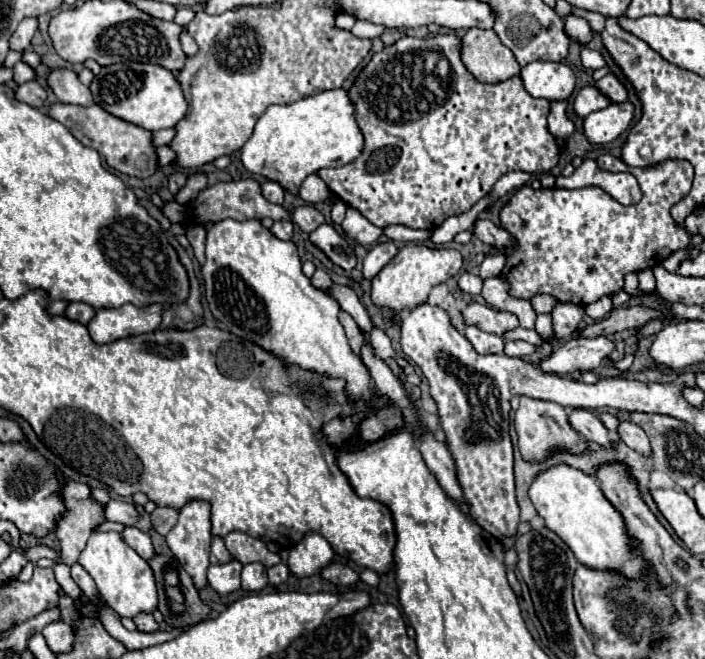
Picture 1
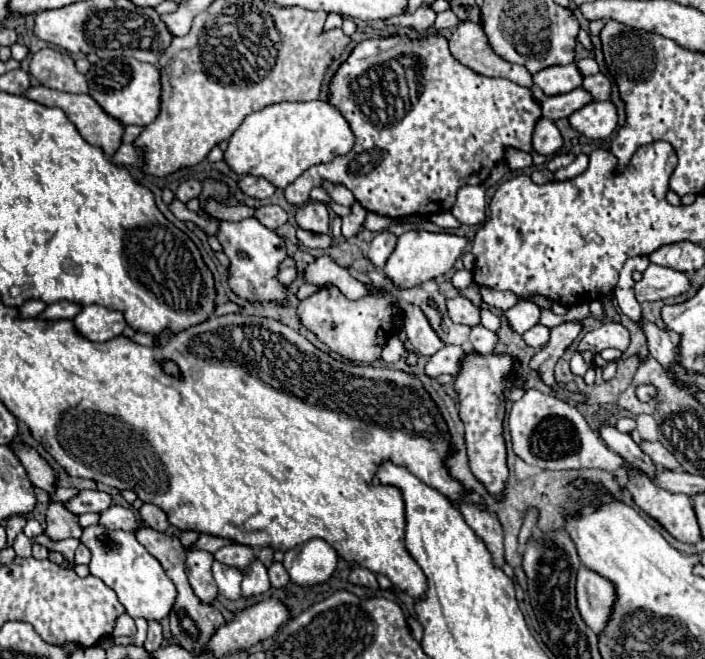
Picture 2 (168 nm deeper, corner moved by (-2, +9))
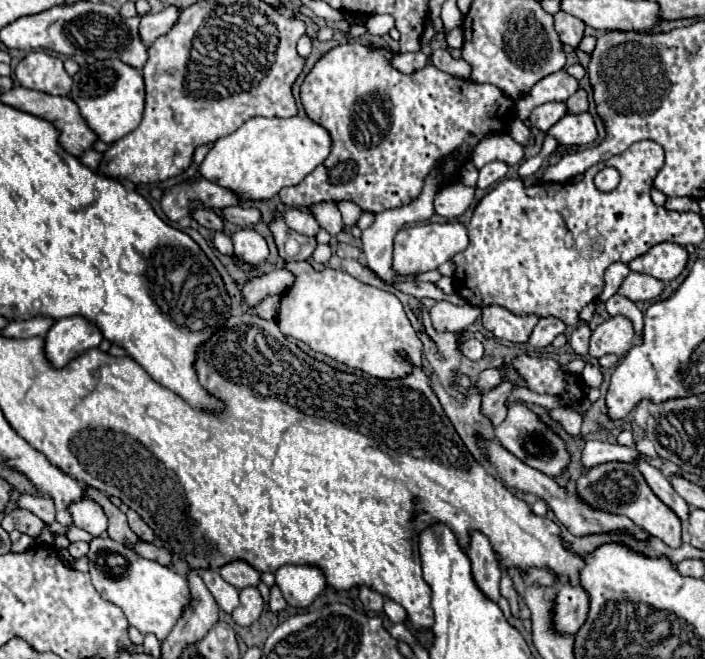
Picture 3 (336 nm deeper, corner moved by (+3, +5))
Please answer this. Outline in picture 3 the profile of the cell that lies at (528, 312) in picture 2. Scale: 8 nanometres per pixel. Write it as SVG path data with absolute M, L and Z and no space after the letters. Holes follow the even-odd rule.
M484 306L482 322L496 338L510 342L528 342L532 328L538 324L538 316L516 316L500 306Z

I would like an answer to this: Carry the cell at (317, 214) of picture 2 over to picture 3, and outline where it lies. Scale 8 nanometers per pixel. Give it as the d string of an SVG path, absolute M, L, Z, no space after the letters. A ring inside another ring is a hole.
M288 208L284 214L284 222L296 230L298 234L306 234L306 236L316 236L320 230L318 220L312 216L310 210L302 210L302 208Z

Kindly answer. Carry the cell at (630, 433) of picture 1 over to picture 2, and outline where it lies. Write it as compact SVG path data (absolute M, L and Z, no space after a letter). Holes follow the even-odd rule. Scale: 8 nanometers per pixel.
M643 440L641 442L641 450L645 454L649 454L653 458L653 462L657 466L661 464L665 470L681 470L681 464L675 460L675 456L667 448L663 448L659 442L647 442L647 440Z

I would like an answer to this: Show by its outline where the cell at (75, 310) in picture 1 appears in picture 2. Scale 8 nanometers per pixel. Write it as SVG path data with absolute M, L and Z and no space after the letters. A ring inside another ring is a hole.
M55 302L55 304L47 306L37 318L43 318L43 320L73 320L79 310L81 310L81 306L77 306L73 302Z

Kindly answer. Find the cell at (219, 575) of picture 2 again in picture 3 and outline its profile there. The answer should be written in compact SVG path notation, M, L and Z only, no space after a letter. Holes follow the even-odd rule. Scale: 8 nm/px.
M204 570L204 572L200 572L200 576L202 576L204 584L208 586L208 590L212 592L212 596L216 598L218 606L230 614L238 606L238 590L232 588L232 584L228 584L226 580L222 580L222 576L218 572Z

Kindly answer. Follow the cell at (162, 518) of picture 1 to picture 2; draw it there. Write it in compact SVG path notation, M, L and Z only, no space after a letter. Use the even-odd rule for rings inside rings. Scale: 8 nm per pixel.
M143 504L143 506L139 508L139 516L141 516L141 520L143 520L149 528L153 528L153 530L157 530L157 532L165 532L165 530L169 528L169 522L167 522L165 512L161 512L161 508L157 508L157 506L153 506L153 504Z

